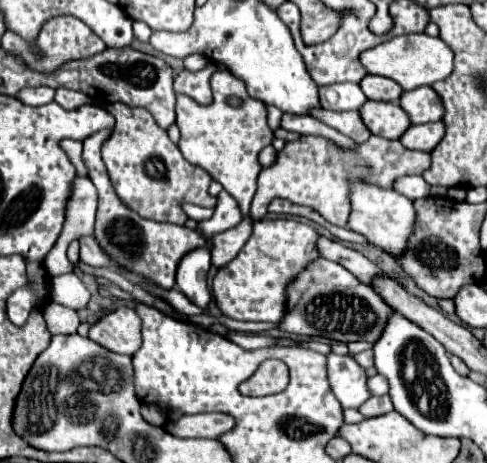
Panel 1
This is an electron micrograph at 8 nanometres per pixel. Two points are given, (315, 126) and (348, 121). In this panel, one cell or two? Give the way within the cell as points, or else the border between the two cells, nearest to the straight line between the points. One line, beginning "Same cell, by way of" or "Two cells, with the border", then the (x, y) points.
Two cells, with the border (312, 115), (314, 118), (324, 122), (324, 124), (335, 128), (344, 136), (352, 138), (358, 145)

